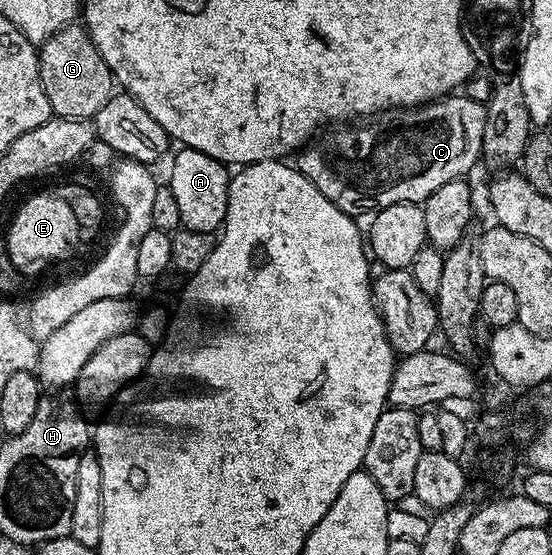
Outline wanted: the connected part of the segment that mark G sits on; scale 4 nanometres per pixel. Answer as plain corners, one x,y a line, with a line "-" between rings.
77,23
61,28
52,38
48,38
38,48
38,65
40,66
40,82
44,86
44,94
48,94
50,110
54,116
63,116
69,120
89,120
98,113
100,106
108,102
108,98
115,95
116,81
108,70
104,58
100,58
100,50
90,40
85,27

